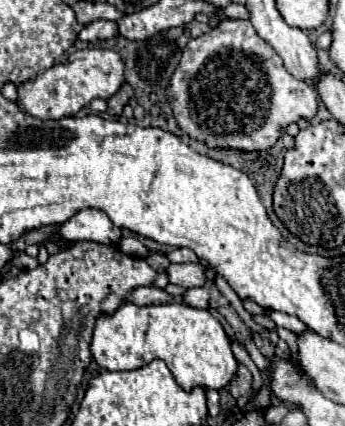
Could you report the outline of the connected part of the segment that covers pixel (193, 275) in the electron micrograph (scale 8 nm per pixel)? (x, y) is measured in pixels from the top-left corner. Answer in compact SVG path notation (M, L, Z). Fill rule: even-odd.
M171 263L167 269L167 275L169 275L169 283L181 285L185 289L203 287L207 281L205 269L199 263L181 263L181 265Z

